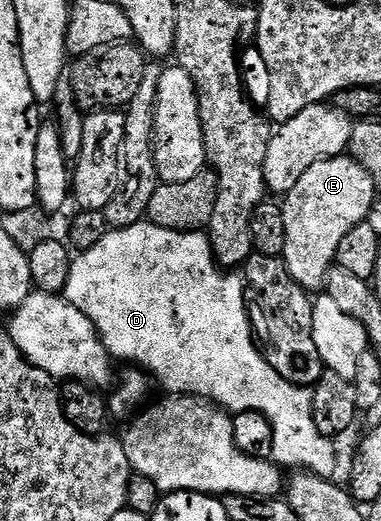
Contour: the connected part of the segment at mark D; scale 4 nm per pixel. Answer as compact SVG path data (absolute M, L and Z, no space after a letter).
M148 219L126 229L114 229L106 233L103 239L99 239L99 243L95 243L95 247L84 250L80 255L73 257L73 266L67 275L67 287L63 291L63 296L72 305L79 307L79 311L83 311L83 315L87 315L87 319L91 319L91 323L95 323L97 333L101 336L101 341L107 347L110 357L116 359L118 362L129 360L129 363L144 369L156 384L158 381L166 389L164 391L166 394L200 397L228 411L230 414L242 413L243 411L261 413L271 423L271 431L273 432L273 457L282 466L297 465L293 467L315 473L320 477L332 478L334 476L333 472L337 469L337 449L333 445L336 444L330 438L323 436L319 431L319 427L315 427L312 392L300 385L287 383L287 379L279 376L265 361L265 354L255 340L255 329L251 324L251 313L247 308L246 282L243 280L240 272L226 271L222 266L218 265L215 258L213 258L209 238L204 232L180 233L179 231L171 231L170 229L164 229L158 225L154 225Z

